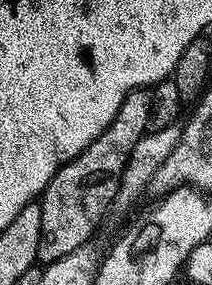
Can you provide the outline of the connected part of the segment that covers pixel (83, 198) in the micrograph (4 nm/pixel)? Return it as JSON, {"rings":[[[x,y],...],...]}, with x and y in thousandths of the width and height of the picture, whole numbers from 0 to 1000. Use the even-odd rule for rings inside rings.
{"rings":[[[670,309],[627,316],[561,365],[542,421],[382,540],[358,540],[307,582],[283,582],[184,698],[203,786],[184,828],[175,919],[226,926],[387,874],[401,846],[495,765],[514,719],[552,709],[571,621],[604,582],[637,505],[708,453],[717,326]]]}

